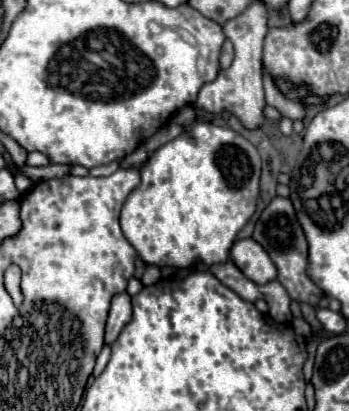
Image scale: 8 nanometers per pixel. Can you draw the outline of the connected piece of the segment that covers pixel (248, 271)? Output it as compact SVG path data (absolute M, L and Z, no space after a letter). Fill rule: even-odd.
M238 239L230 249L230 257L236 267L240 267L240 271L258 285L276 279L276 267L272 259L254 239Z

